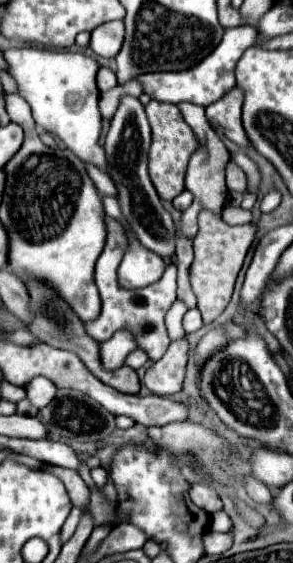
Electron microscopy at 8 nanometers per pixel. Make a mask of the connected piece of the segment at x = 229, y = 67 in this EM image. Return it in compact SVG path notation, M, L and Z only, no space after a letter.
M241 25L241 27L227 29L225 35L223 35L223 41L199 65L195 65L187 71L177 71L177 73L145 73L145 75L139 75L135 79L141 83L143 93L147 93L151 99L157 99L157 101L163 101L163 103L189 101L189 103L207 107L207 105L219 101L221 95L229 93L229 89L235 87L233 67L239 61L239 57L243 55L243 51L247 47L255 45L257 35L259 35L257 29L251 27L251 25Z

